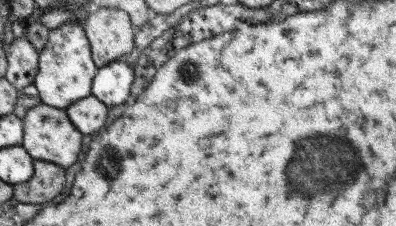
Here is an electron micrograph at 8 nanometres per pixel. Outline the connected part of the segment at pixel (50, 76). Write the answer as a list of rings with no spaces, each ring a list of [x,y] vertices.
[[[70,20],[49,30],[48,41],[39,53],[39,69],[33,86],[37,88],[42,104],[65,110],[72,103],[92,96],[92,83],[97,71],[81,20]]]

